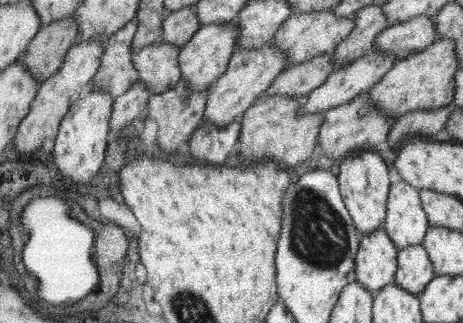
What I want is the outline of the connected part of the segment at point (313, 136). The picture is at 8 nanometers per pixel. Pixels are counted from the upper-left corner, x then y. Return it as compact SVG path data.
M262 94L254 106L240 116L241 131L236 148L241 156L251 163L254 160L272 159L284 163L290 169L298 168L298 164L316 155L324 114L301 115L299 110L303 103L303 98L298 96Z

